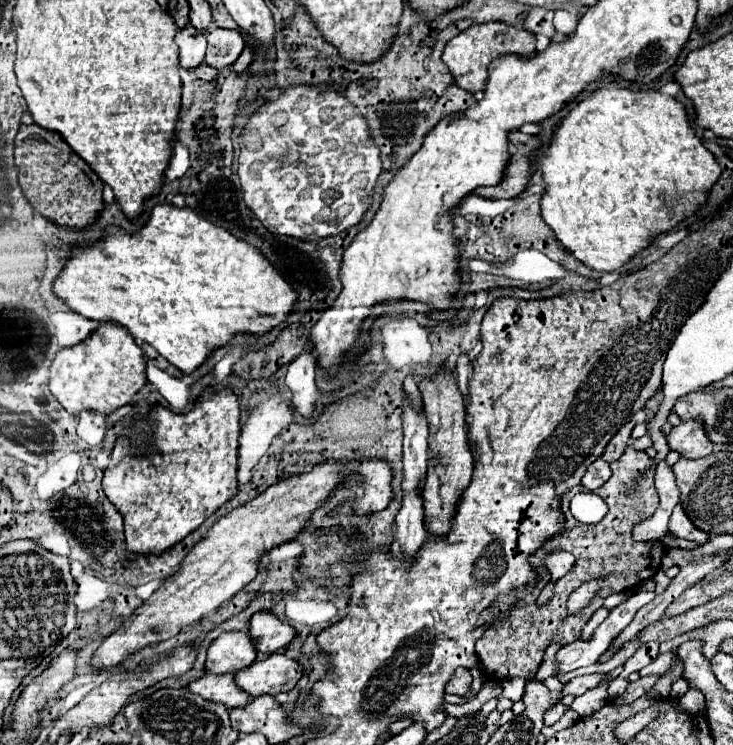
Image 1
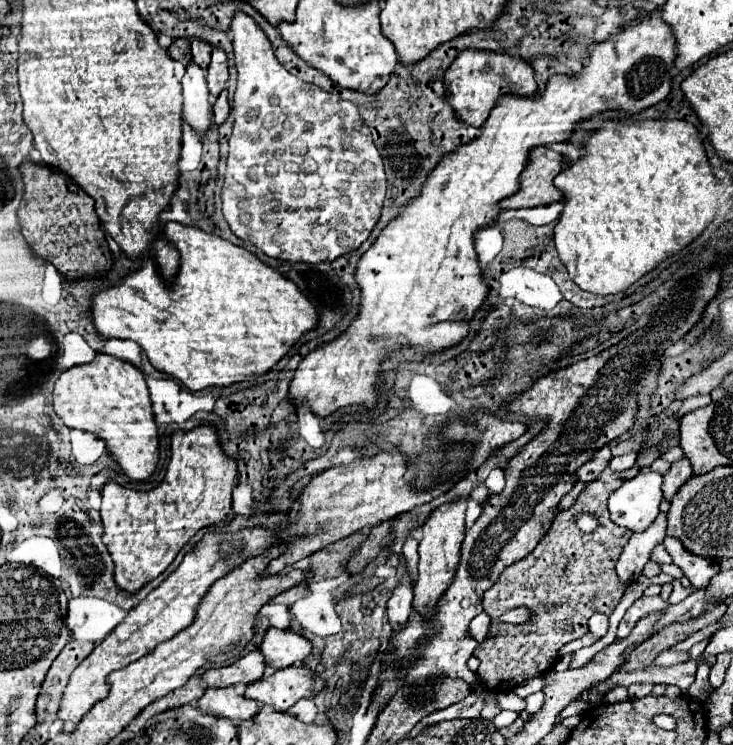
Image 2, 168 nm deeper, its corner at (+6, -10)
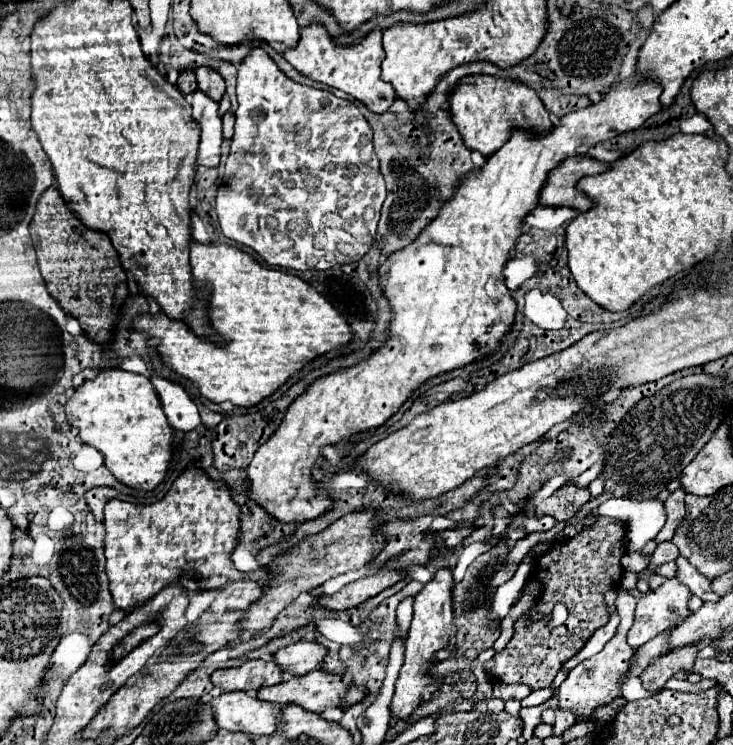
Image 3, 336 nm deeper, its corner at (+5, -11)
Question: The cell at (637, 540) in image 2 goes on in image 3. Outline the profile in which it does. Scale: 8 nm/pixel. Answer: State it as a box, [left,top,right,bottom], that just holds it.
[558,589,636,721]

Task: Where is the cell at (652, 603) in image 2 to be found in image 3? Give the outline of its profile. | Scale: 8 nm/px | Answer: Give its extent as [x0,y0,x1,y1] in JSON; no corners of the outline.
[628,579,692,649]

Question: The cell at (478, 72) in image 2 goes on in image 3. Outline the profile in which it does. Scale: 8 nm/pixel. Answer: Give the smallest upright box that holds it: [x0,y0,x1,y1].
[452,75,554,155]

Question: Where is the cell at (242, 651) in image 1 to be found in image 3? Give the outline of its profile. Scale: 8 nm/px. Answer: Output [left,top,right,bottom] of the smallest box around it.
[212,661,282,691]

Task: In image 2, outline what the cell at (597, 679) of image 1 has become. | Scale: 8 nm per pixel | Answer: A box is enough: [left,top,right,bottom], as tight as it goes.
[591,660,697,694]

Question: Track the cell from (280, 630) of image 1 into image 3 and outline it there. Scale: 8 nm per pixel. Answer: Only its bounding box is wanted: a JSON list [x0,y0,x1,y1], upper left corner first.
[274,641,328,679]

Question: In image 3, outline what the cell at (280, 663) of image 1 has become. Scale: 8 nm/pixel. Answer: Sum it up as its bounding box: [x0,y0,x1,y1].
[256,671,368,713]

